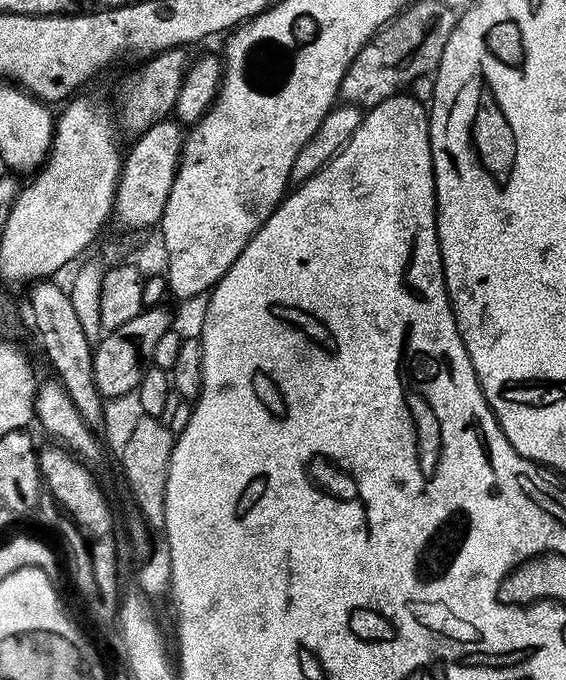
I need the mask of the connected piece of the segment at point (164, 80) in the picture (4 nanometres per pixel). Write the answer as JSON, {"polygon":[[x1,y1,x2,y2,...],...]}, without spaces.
{"polygon":[[168,48,147,57,148,60,120,88,120,112,118,108,118,128,129,138,137,138,150,130,158,122,169,119,173,115,178,90,188,71,190,56,184,48]]}

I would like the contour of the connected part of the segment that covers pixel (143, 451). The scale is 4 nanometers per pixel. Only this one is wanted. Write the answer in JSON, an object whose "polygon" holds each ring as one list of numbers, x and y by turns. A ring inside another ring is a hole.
{"polygon":[[143,415,127,440,125,448,118,453,124,480,128,483,128,492,140,511,137,512,139,519,152,530,163,529,166,518,166,478,170,470,174,432,171,432,164,422,155,416]]}

